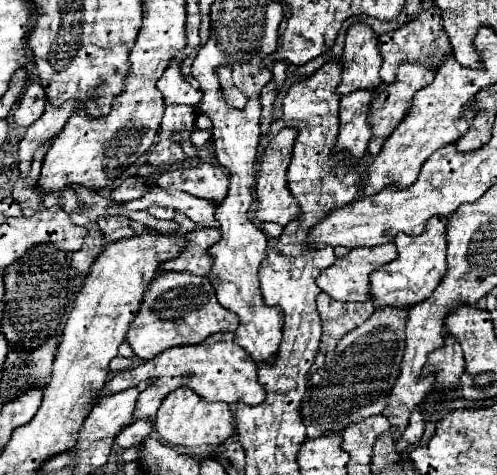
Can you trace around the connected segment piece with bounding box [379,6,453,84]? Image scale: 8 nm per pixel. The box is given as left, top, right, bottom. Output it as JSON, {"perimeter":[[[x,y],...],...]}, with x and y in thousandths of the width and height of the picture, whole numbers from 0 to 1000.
{"perimeter":[[[867,13],[867,17],[855,17],[827,51],[815,51],[811,59],[803,59],[795,67],[763,76],[763,109],[771,118],[767,168],[775,177],[787,177],[799,164],[799,139],[807,131],[843,131],[855,143],[867,143],[871,152],[879,152],[883,139],[891,135],[891,122],[899,114],[907,114],[911,105],[907,105],[907,93],[899,88],[899,72],[891,67],[891,55],[887,55],[887,25],[875,13]]]}

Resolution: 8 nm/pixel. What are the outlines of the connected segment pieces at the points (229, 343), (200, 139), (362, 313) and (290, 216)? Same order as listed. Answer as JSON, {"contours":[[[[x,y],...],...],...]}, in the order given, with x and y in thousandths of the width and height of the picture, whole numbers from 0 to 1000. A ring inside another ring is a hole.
{"contours":[[[[445,699],[445,703],[421,707],[400,728],[340,733],[336,741],[324,741],[320,749],[304,754],[300,762],[288,762],[276,775],[239,783],[203,821],[203,834],[268,817],[272,808],[280,808],[288,800],[312,800],[312,804],[304,817],[296,817],[280,834],[276,863],[272,863],[276,884],[280,880],[312,880],[328,838],[364,813],[392,821],[400,834],[408,834],[421,846],[457,846],[457,851],[489,846],[501,855],[517,855],[533,842],[533,821],[517,804],[517,766],[505,758],[505,749],[489,733],[481,733],[469,720],[469,699]]],[[[392,269],[384,276],[384,299],[396,312],[404,312],[425,293],[425,286],[425,276]]],[[[654,615],[638,623],[638,648],[650,682],[650,712],[642,724],[642,741],[650,745],[670,737],[702,695],[714,695],[718,686],[726,686],[755,657],[755,644],[746,636],[734,636],[734,640],[674,636]]],[[[569,269],[557,286],[549,286],[541,295],[541,307],[529,320],[525,358],[517,366],[517,392],[513,392],[513,408],[521,421],[521,438],[513,442],[513,459],[521,467],[557,467],[557,472],[573,476],[602,455],[602,425],[594,425],[586,417],[581,392],[577,392],[577,349],[586,341],[594,286],[598,286],[598,269]]]]}

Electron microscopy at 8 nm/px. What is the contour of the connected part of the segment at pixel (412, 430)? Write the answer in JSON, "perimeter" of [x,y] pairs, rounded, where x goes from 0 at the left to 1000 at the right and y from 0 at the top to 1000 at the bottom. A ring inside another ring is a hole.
{"perimeter":[[[835,863],[835,867],[827,872],[827,884],[823,884],[823,897],[819,897],[815,914],[811,914],[811,926],[815,926],[823,939],[835,939],[835,935],[847,926],[851,909],[855,909],[851,876],[847,876],[843,863]]]}

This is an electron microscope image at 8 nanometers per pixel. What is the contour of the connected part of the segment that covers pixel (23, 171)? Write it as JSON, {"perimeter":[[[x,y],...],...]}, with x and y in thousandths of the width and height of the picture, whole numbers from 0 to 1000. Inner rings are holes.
{"perimeter":[[[95,219],[87,244],[54,269],[54,282],[38,303],[38,371],[58,366],[66,320],[78,307],[87,307],[95,295],[119,286],[131,257],[147,240],[147,232],[151,232],[151,219],[135,219],[135,227],[103,227],[103,219]]]}

